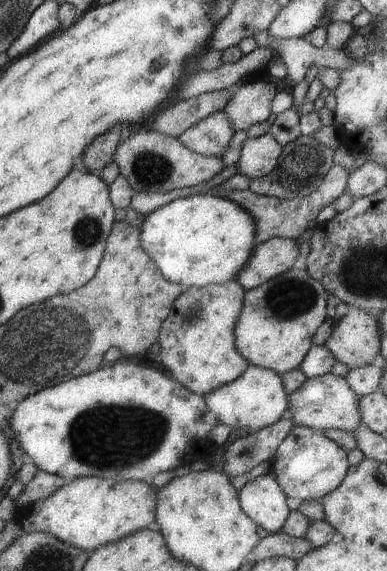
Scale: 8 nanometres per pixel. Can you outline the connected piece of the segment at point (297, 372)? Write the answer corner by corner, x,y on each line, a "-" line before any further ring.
300,368
280,374
284,389
289,394
288,409
293,413
294,425
306,426
315,430
339,429
350,433
360,425
361,415
359,397
348,385
345,377
325,373
318,377
307,378

